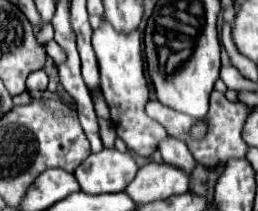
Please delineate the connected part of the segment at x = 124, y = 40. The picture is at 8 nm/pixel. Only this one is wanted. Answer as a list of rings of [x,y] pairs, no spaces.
[[[103,21],[103,25],[93,33],[93,49],[99,59],[101,69],[101,91],[111,109],[111,121],[115,123],[117,137],[125,141],[129,151],[141,157],[151,157],[157,151],[157,143],[167,137],[163,125],[147,117],[145,103],[149,101],[149,85],[143,71],[143,51],[141,51],[141,35],[133,31],[129,35],[117,33],[111,23]]]

